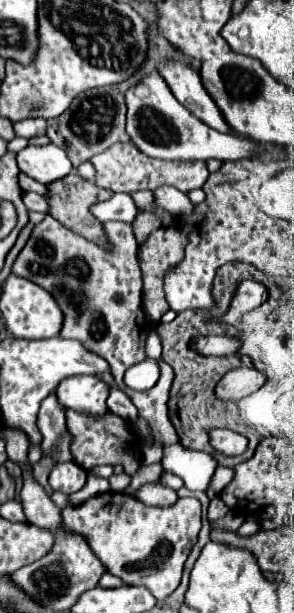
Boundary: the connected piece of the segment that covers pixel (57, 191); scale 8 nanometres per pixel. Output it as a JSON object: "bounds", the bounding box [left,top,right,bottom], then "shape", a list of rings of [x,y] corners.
{"bounds":[47,173,111,249],"shape":[[[71,173],[67,179],[59,179],[59,181],[55,181],[55,183],[49,185],[49,197],[47,197],[49,207],[51,207],[49,213],[51,213],[55,219],[59,219],[67,229],[71,229],[71,231],[75,231],[77,235],[81,235],[81,237],[85,237],[85,239],[89,239],[89,241],[101,245],[103,249],[107,249],[109,243],[107,243],[105,231],[103,231],[103,225],[93,217],[93,213],[89,211],[89,207],[91,207],[93,203],[97,203],[97,201],[107,199],[109,195],[111,195],[111,191],[105,191],[105,189],[97,187],[93,181],[87,181],[87,179],[79,177],[77,173]]]}

